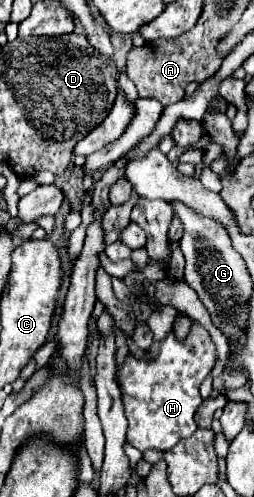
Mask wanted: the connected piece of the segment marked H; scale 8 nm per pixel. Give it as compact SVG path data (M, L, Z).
M193 320L193 332L189 332L185 340L177 340L171 330L165 340L149 346L147 356L147 360L137 360L133 354L127 354L125 362L117 364L115 372L129 420L129 442L141 452L151 448L169 450L197 430L193 416L203 402L199 386L213 368L215 344L209 332Z

